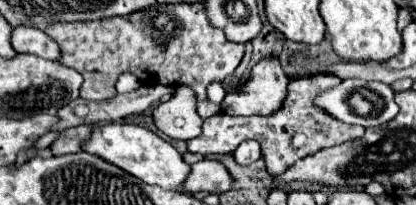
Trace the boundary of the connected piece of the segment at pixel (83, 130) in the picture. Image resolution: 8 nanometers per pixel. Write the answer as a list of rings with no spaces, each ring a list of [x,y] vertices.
[[[77,126],[77,128],[69,128],[65,132],[61,132],[55,142],[51,144],[51,152],[53,156],[63,156],[63,154],[73,154],[81,150],[81,142],[85,142],[89,138],[91,126]]]

